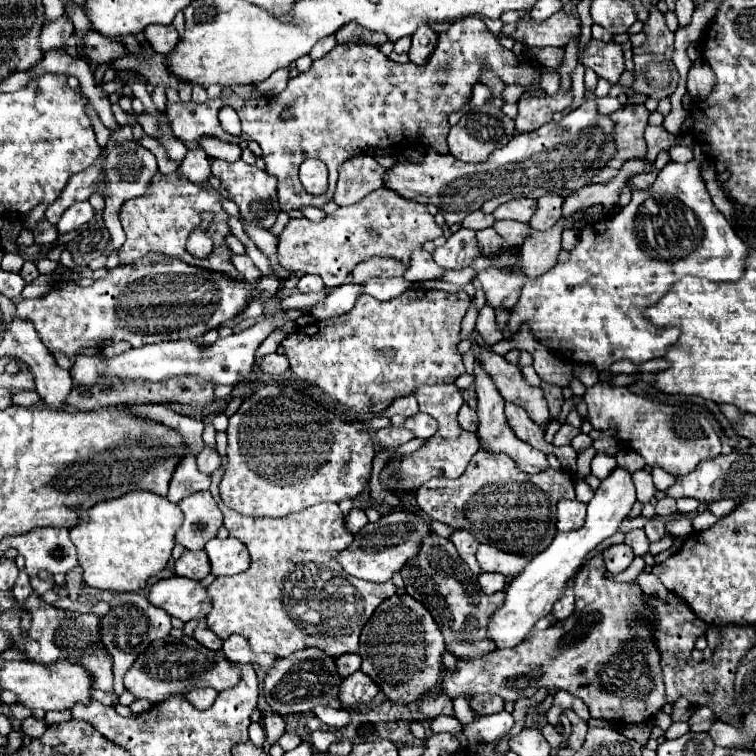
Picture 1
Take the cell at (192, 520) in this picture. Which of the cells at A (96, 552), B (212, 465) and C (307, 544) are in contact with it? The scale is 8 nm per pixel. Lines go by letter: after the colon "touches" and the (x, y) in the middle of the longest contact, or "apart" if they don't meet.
A: touches (181, 523)
B: apart
C: touches (217, 505)

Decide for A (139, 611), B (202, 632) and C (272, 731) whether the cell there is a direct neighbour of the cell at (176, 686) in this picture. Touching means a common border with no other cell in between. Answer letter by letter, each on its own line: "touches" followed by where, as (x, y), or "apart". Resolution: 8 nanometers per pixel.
A: touches (137, 655)
B: touches (204, 645)
C: apart

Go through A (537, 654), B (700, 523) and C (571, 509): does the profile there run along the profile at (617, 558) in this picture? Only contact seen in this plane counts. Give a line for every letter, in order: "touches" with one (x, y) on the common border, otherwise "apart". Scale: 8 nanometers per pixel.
A: touches (603, 562)
B: apart
C: apart

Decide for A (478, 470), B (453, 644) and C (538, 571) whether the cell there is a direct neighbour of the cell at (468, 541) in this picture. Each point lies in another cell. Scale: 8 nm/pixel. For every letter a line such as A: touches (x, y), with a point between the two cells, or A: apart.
A: touches (466, 530)
B: touches (461, 558)
C: apart

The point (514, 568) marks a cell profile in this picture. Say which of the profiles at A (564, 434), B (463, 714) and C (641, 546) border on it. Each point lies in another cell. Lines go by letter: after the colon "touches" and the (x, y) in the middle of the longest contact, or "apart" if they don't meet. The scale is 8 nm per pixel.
A: apart
B: apart
C: apart

